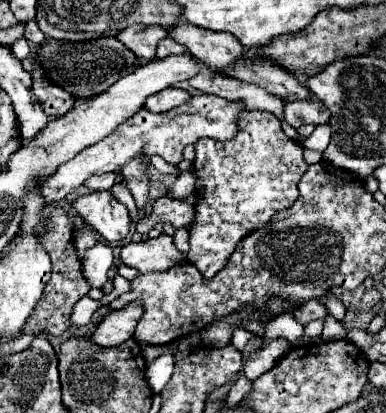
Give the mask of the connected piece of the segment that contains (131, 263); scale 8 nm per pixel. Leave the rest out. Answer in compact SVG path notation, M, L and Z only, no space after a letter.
M160 233L156 239L146 239L138 243L126 243L120 251L122 263L128 267L138 269L140 273L150 271L164 271L172 265L178 265L180 261L186 261L186 255L182 255L168 233Z

